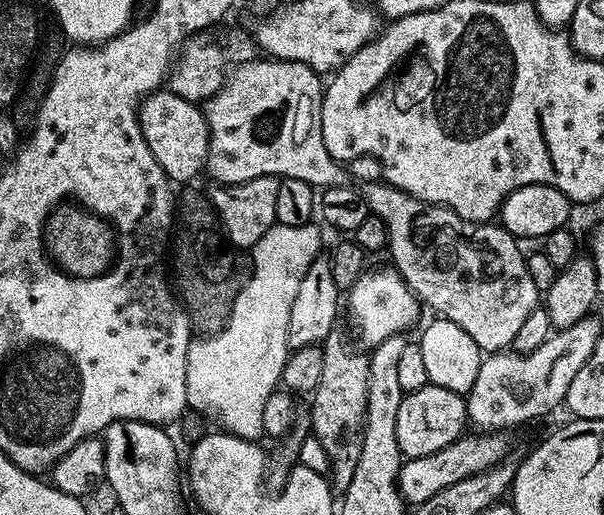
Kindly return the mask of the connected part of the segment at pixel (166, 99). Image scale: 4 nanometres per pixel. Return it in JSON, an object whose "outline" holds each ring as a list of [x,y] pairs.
{"outline":[[[161,87],[141,101],[138,116],[146,147],[150,147],[150,155],[158,159],[158,167],[162,167],[169,182],[195,182],[192,180],[202,173],[208,163],[210,131],[205,110],[197,102],[182,99]]]}

